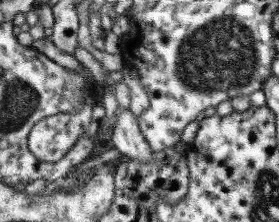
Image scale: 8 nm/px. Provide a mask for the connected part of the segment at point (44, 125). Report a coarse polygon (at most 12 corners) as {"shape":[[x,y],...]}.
{"shape":[[91,94],[81,112],[33,126],[29,147],[57,163],[81,138],[101,138],[107,111]]}

